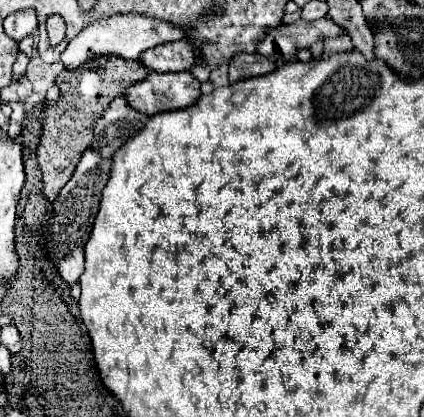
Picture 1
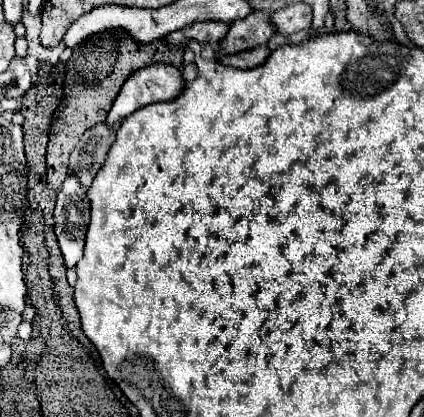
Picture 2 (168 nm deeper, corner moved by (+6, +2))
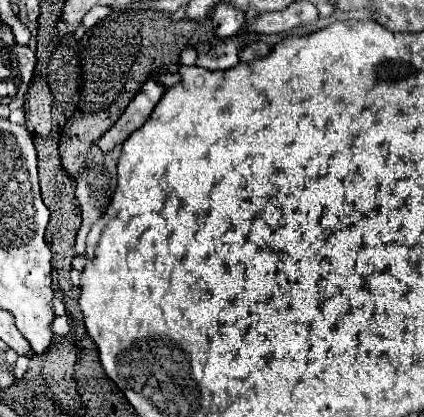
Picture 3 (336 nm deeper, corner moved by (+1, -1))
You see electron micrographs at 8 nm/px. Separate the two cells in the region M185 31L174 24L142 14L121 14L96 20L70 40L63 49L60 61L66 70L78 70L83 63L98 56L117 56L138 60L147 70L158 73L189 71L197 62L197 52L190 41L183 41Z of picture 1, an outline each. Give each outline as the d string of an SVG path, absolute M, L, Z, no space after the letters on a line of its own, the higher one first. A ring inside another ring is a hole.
M121 14L96 20L89 24L80 34L70 40L63 49L60 61L66 70L78 70L83 63L98 56L117 56L124 60L138 60L145 50L160 46L165 42L181 40L185 31L177 29L174 24L153 19L142 14Z
M181 39L143 51L138 62L147 70L161 74L189 71L197 62L197 52L190 41Z

